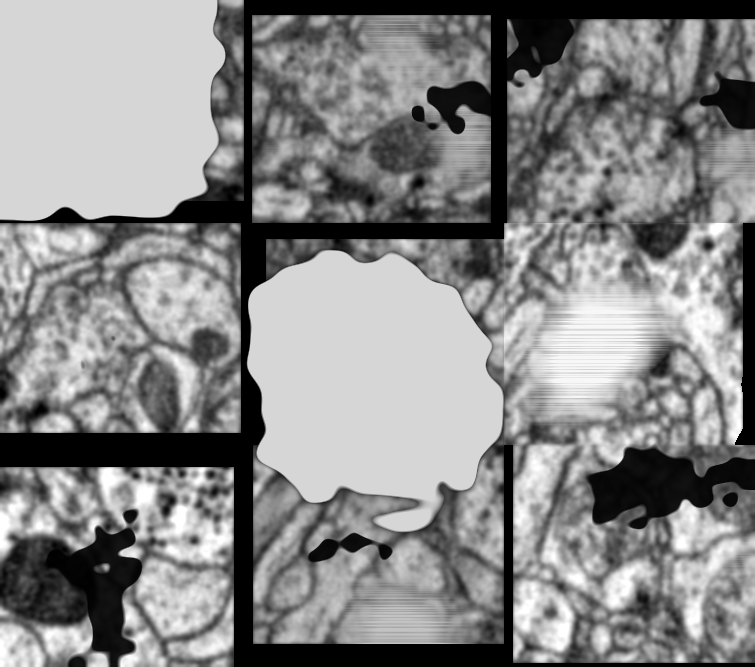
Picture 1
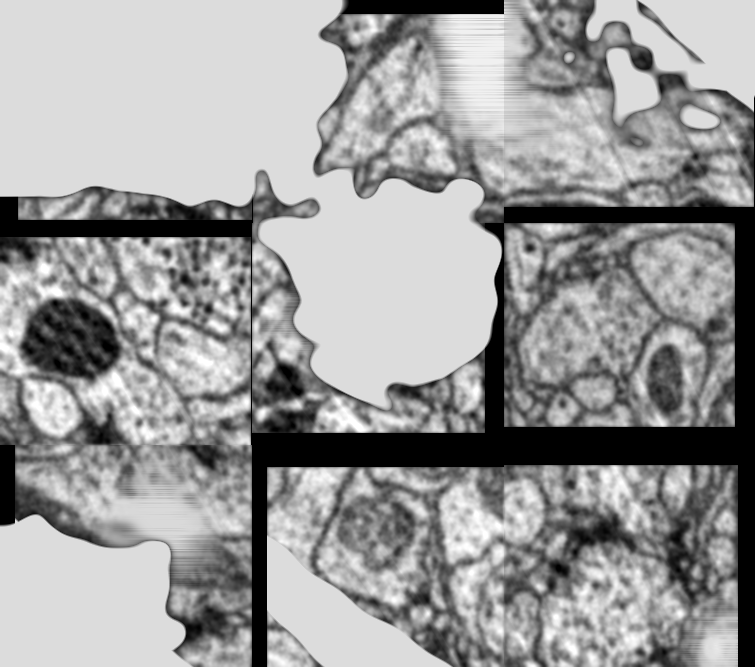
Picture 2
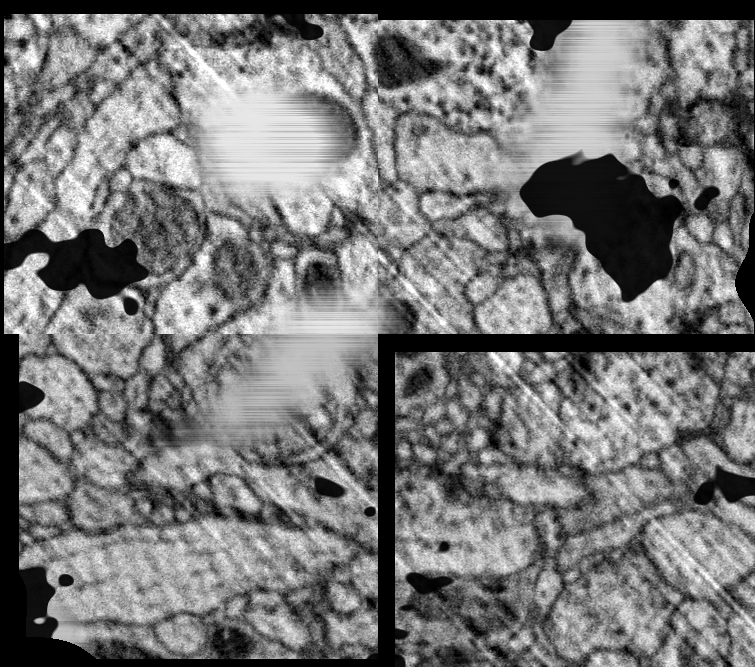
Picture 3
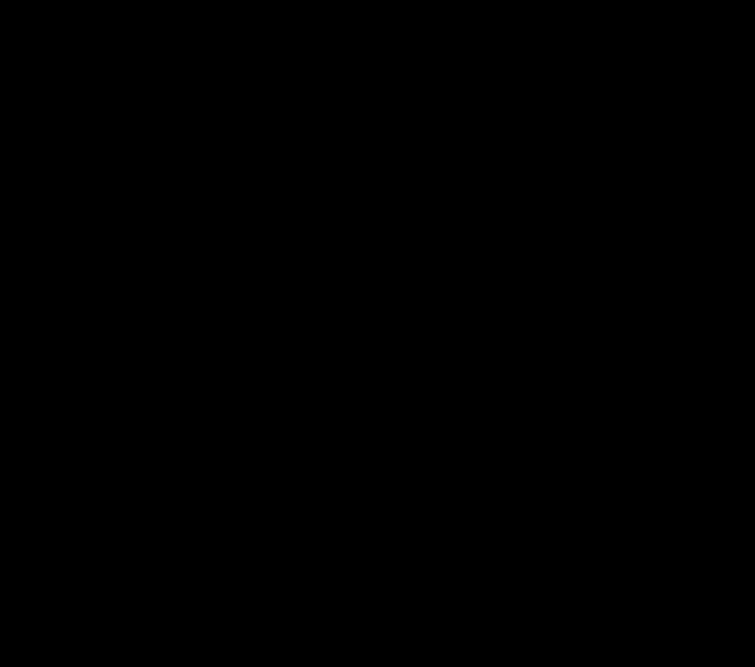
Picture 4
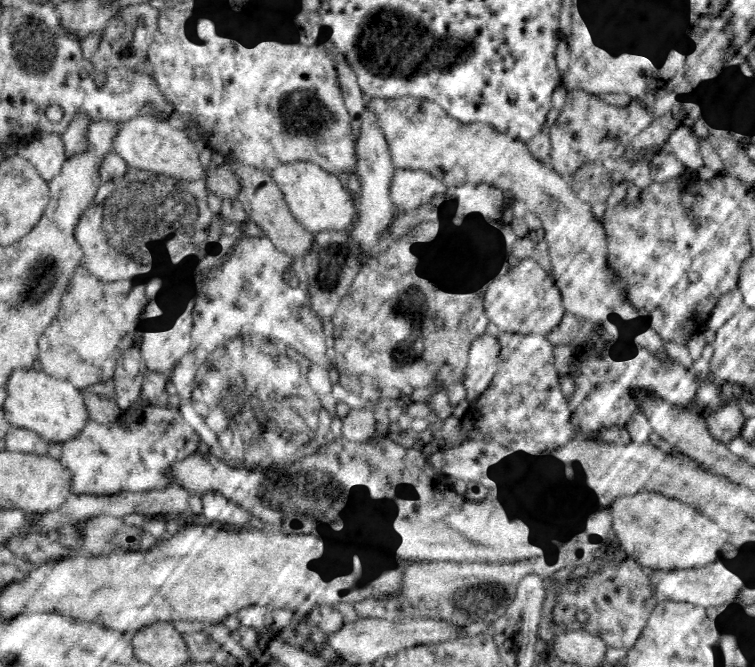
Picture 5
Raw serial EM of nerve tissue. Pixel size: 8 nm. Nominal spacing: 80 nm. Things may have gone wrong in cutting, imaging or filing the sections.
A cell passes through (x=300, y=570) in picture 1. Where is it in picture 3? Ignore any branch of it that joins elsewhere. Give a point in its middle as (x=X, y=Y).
(x=35, y=196)

